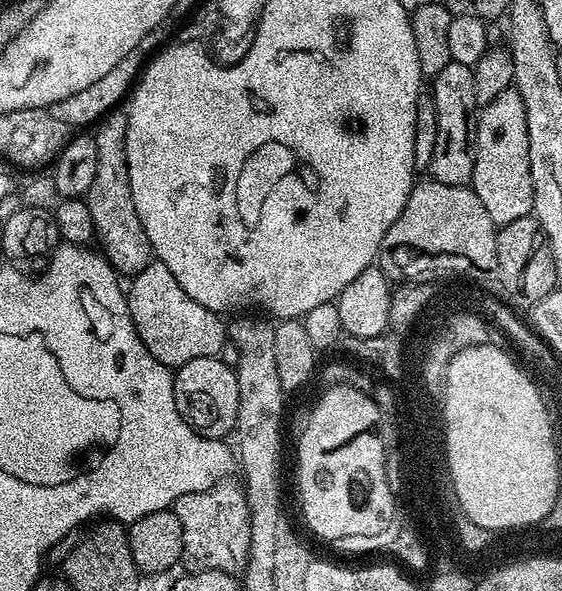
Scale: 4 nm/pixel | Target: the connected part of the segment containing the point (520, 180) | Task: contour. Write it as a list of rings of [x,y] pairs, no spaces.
[[[511,87],[503,91],[498,97],[492,99],[486,105],[481,106],[480,112],[476,117],[476,136],[473,138],[474,146],[474,170],[470,185],[474,194],[484,203],[484,211],[495,223],[501,227],[512,223],[512,219],[531,216],[534,207],[533,179],[529,167],[529,135],[528,123],[525,117],[525,105],[521,95],[516,88]]]

